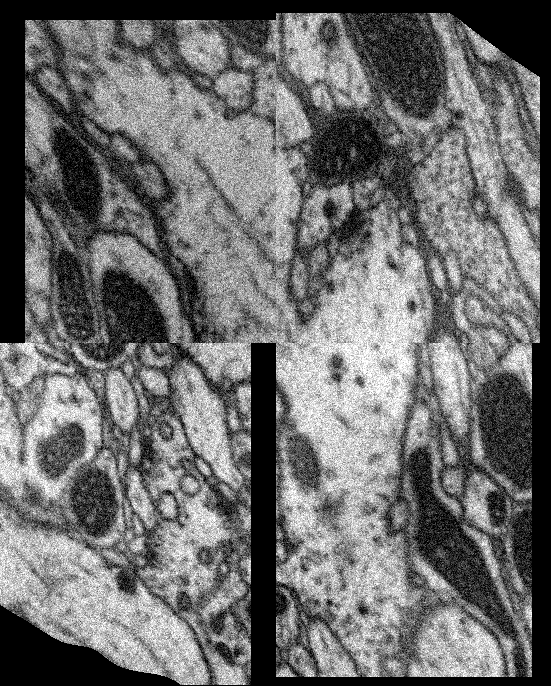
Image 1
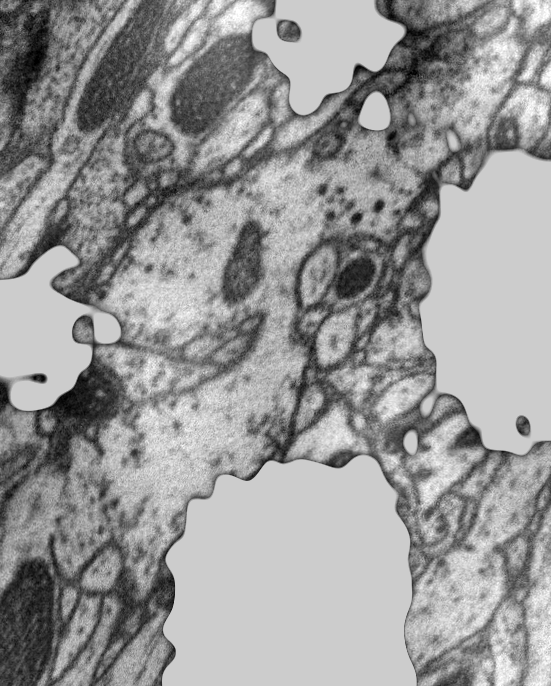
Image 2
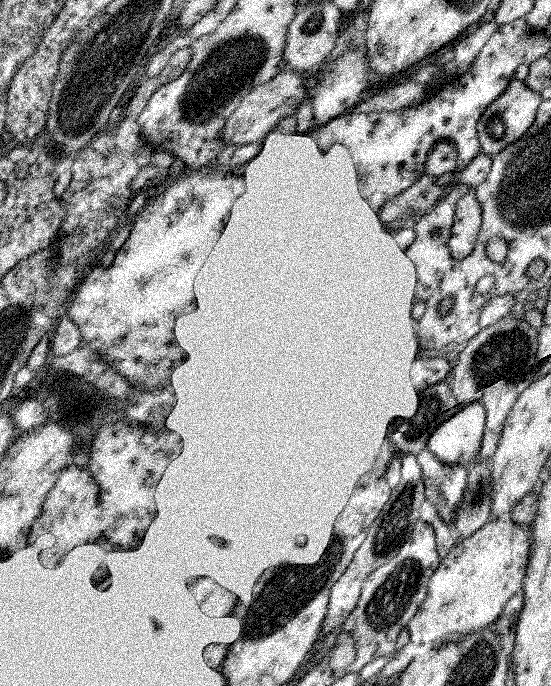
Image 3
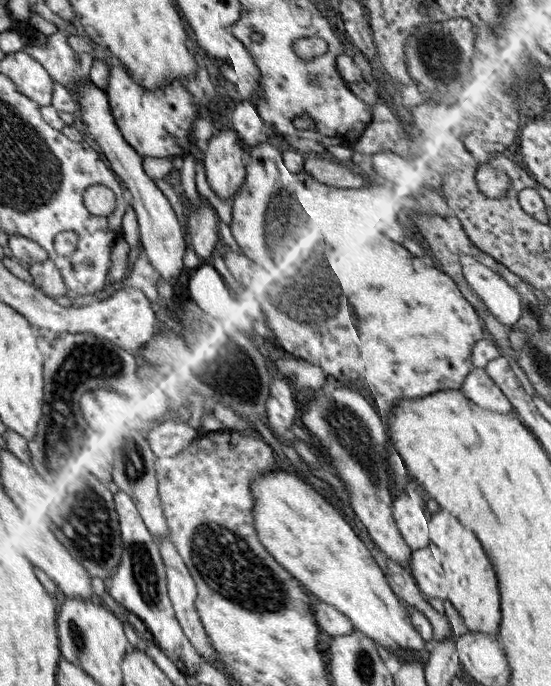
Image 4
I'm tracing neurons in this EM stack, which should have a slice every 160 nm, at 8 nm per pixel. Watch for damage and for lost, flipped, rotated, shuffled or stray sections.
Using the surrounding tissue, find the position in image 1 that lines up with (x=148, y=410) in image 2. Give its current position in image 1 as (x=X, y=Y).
(x=286, y=214)

